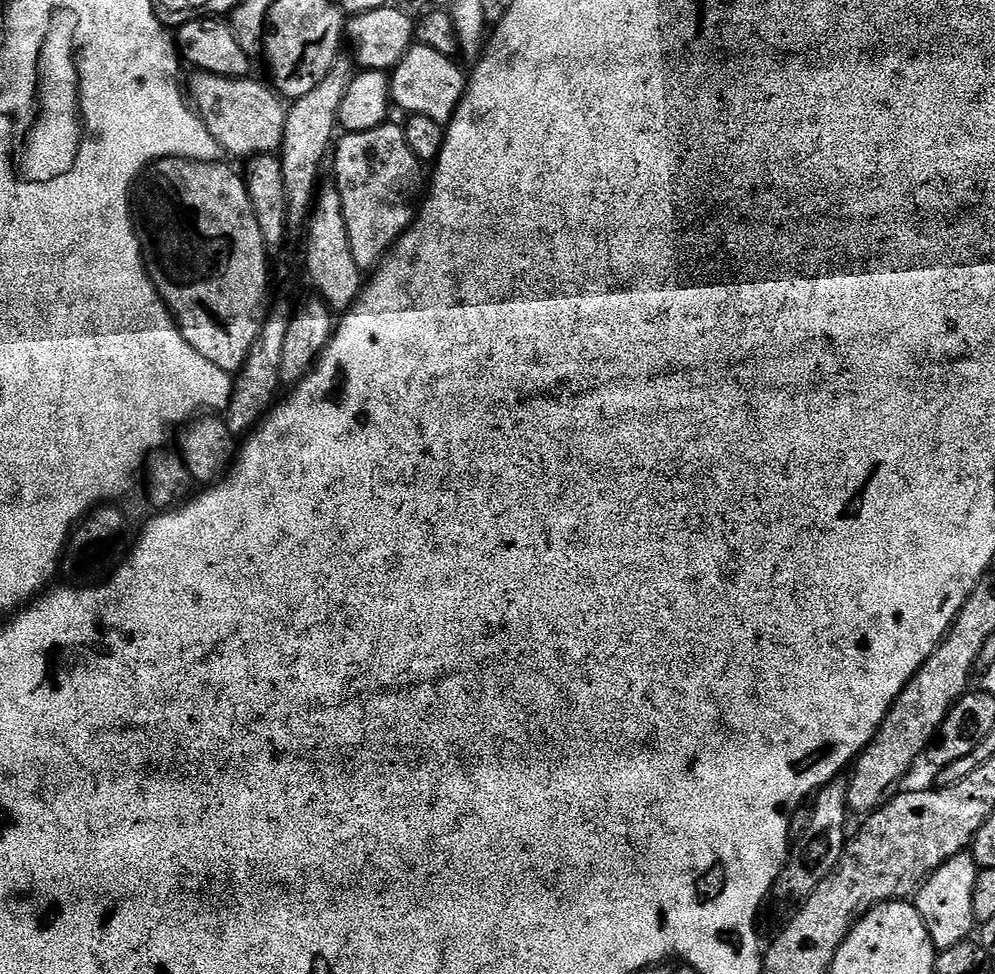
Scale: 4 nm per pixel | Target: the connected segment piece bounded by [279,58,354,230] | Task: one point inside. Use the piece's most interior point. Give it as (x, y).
(311, 121)

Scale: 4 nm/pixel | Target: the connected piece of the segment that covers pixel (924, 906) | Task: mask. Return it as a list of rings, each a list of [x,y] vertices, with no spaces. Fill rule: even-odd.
[[[967,851],[959,852],[954,858],[938,866],[938,870],[932,872],[928,881],[916,893],[914,897],[916,909],[920,911],[932,944],[937,950],[958,946],[973,935],[977,927],[974,918],[974,882],[979,873],[976,859]]]

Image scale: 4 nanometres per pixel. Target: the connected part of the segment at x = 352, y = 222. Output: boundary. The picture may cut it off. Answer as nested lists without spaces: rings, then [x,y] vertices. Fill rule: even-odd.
[[[385,122],[374,130],[341,135],[334,144],[334,183],[342,198],[342,214],[346,214],[346,234],[350,234],[354,262],[358,262],[362,270],[379,268],[381,260],[392,251],[401,234],[411,228],[418,215],[418,197],[426,184],[426,172],[424,176],[420,169],[422,162],[414,150],[410,150],[403,127],[392,123]]]

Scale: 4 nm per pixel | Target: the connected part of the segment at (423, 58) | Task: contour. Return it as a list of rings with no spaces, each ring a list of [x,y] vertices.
[[[413,43],[400,63],[390,72],[390,100],[404,111],[404,114],[434,118],[434,122],[447,126],[456,113],[456,107],[462,102],[466,87],[466,72],[463,72],[456,60],[440,53],[430,46]]]

